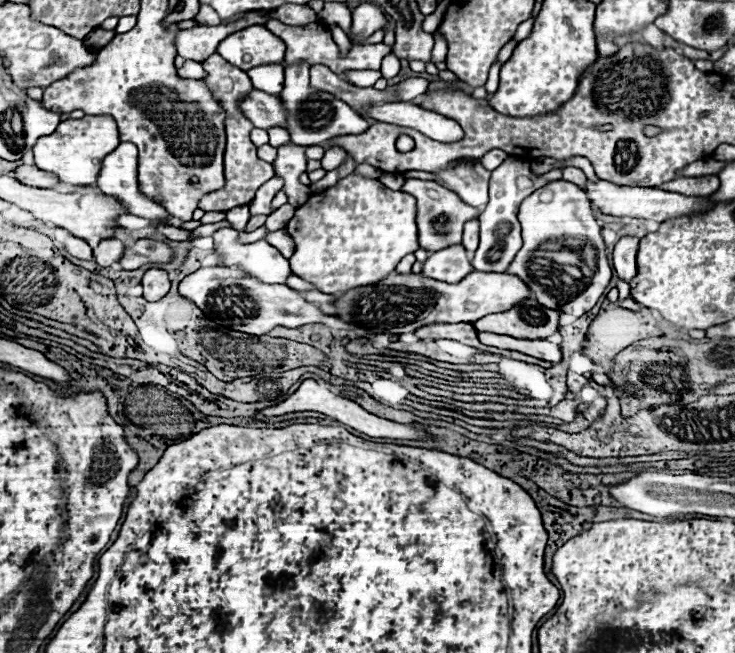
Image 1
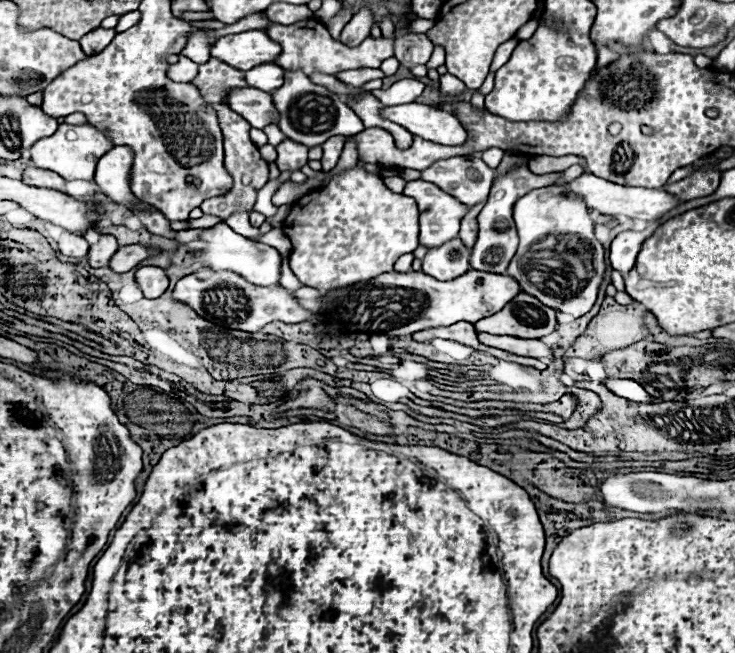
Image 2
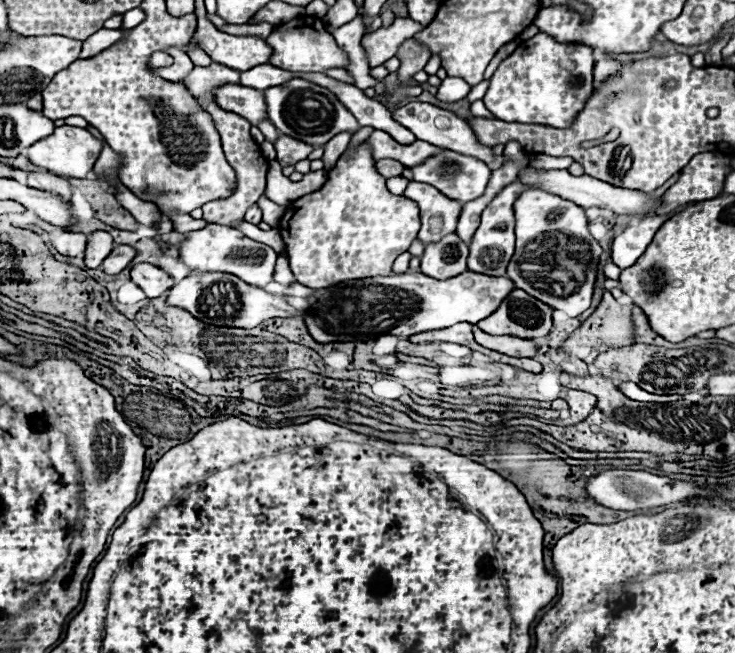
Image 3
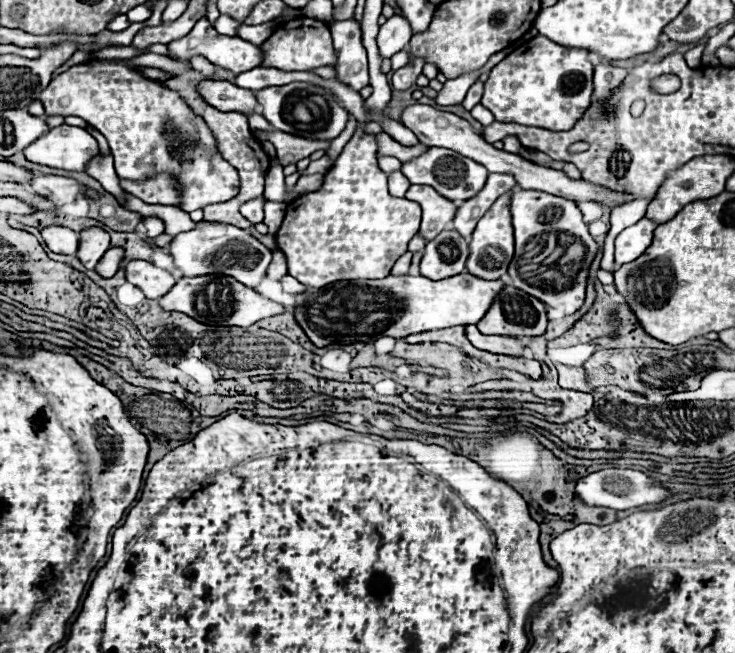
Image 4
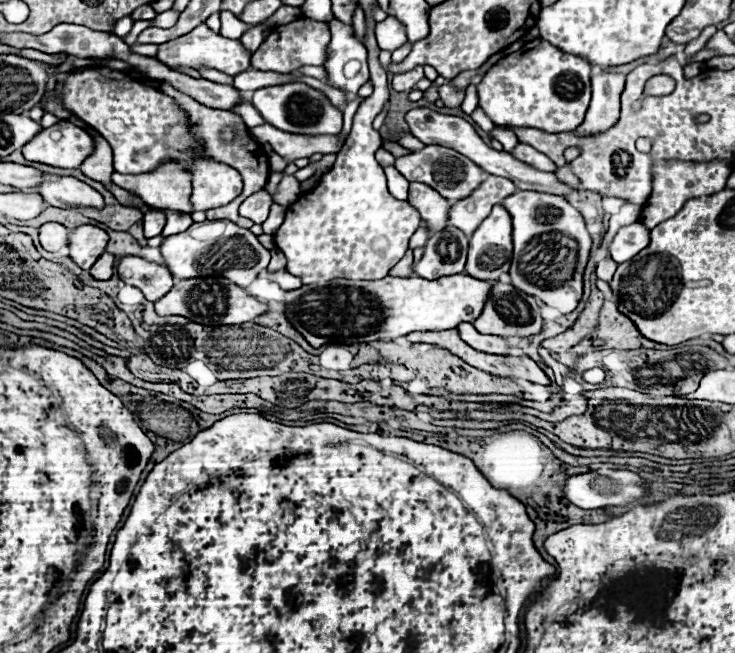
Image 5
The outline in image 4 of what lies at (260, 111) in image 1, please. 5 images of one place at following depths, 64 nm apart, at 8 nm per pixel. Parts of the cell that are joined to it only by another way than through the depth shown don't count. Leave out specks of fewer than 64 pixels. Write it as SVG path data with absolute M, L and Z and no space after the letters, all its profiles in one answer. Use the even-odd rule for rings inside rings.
M206 80L198 86L200 96L218 110L230 110L230 112L242 112L246 116L258 114L256 94L246 92L246 88L234 88L232 82L224 80Z

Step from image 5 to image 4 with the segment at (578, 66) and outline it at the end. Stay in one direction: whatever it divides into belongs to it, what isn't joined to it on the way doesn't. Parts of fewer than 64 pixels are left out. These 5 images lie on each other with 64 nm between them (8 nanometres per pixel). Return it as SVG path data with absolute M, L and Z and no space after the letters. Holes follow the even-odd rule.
M536 36L508 54L498 62L488 80L484 82L482 106L486 106L498 122L514 122L524 126L538 126L546 130L570 130L586 112L592 98L592 62L588 60L588 50L582 48L562 48L546 36Z

